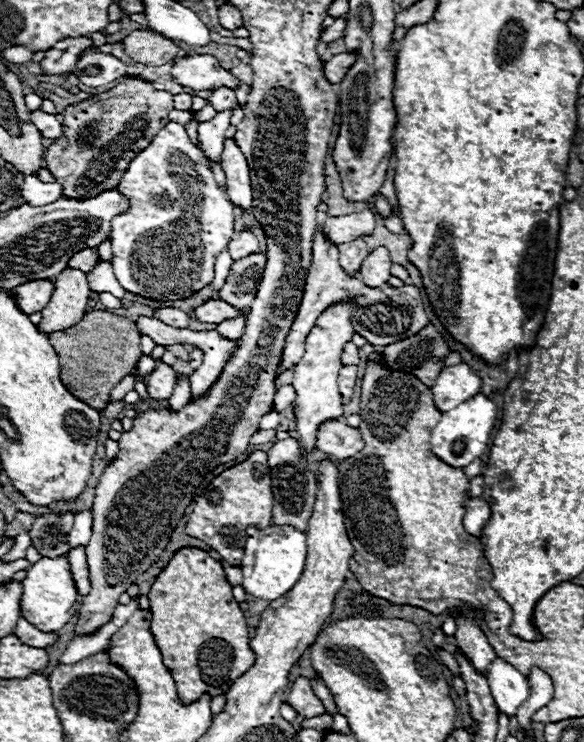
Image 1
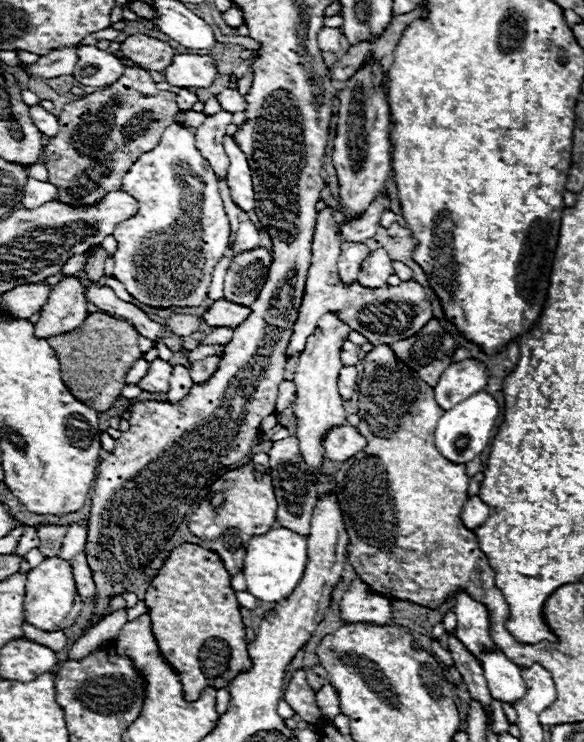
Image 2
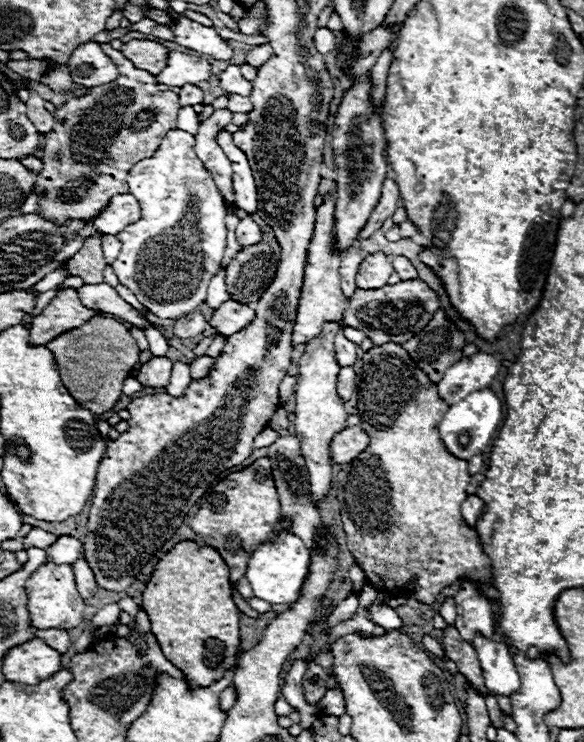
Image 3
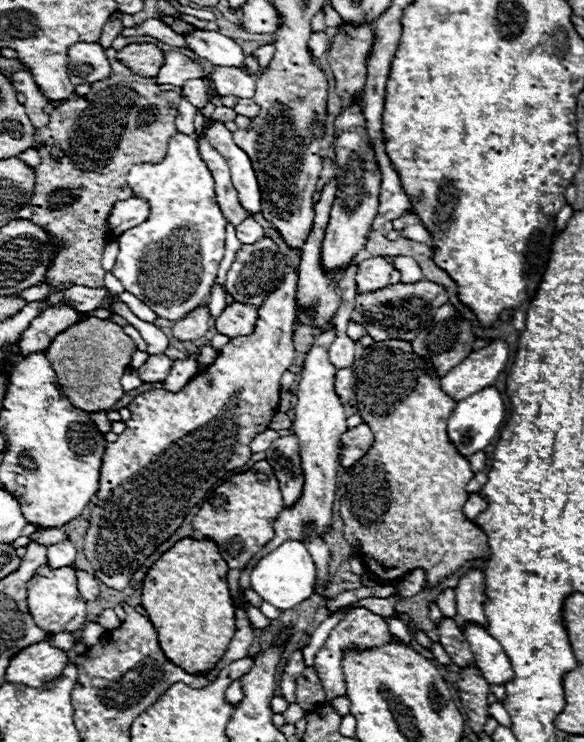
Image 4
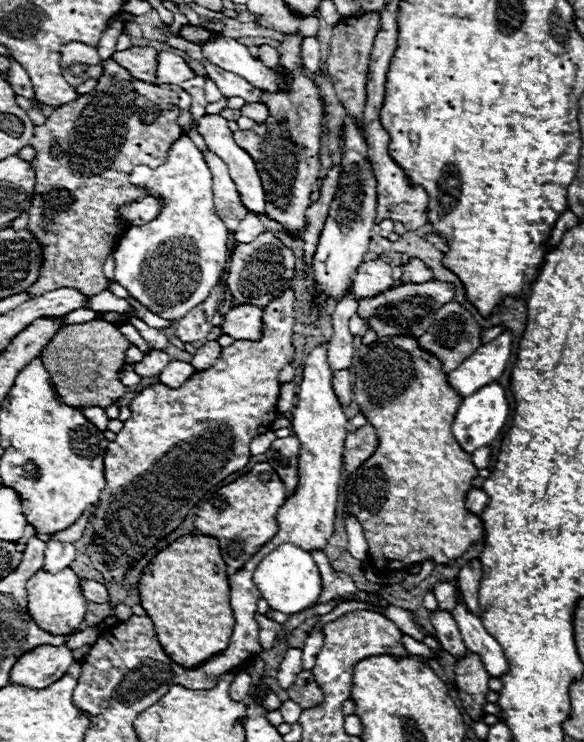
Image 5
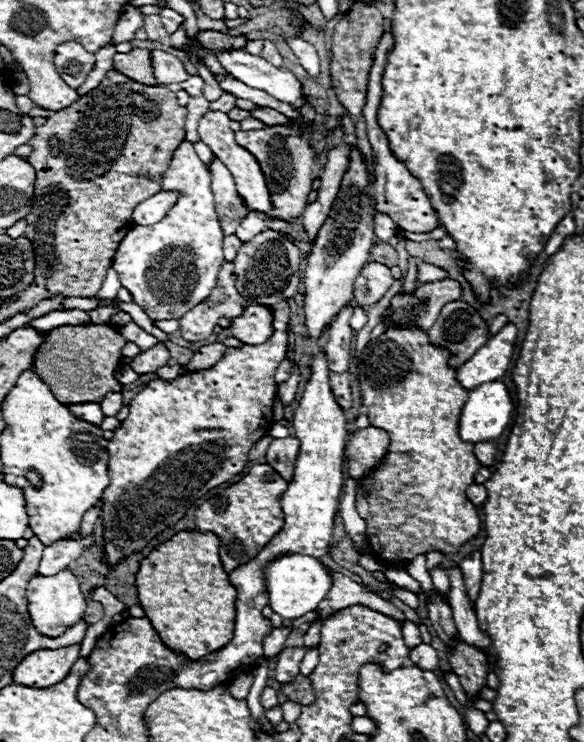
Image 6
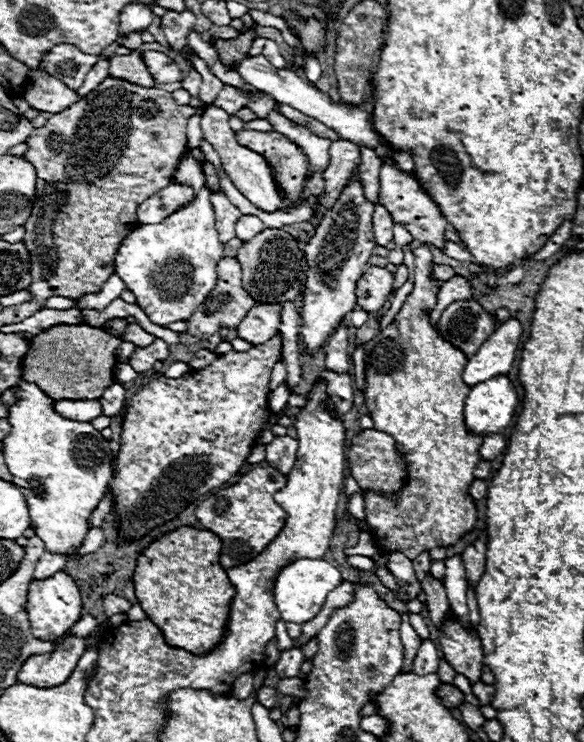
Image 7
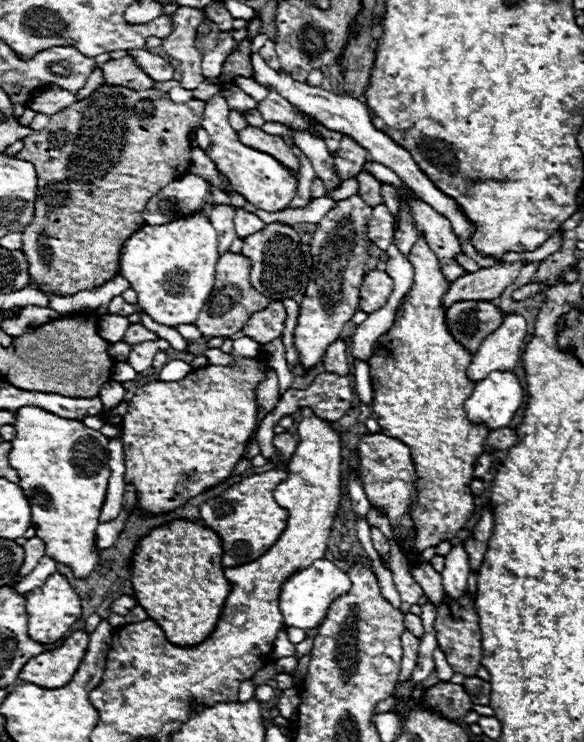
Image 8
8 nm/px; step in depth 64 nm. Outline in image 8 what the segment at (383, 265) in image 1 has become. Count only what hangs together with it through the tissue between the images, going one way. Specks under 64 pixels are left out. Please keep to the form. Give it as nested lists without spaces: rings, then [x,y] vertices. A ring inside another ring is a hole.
[[[368,270],[360,286],[360,310],[376,312],[386,306],[392,294],[392,278],[384,270]]]

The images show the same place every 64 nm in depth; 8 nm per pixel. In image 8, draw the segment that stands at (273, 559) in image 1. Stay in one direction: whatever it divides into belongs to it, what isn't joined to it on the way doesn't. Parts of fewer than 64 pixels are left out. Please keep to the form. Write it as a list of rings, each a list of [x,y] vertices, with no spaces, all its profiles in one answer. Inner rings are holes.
[[[324,558],[314,560],[308,568],[292,574],[282,586],[278,606],[282,610],[284,624],[294,626],[294,628],[302,628],[302,630],[318,626],[324,620],[330,604],[334,600],[338,600],[340,596],[346,596],[350,592],[350,588],[352,588],[352,582],[346,576],[346,572],[342,572],[330,560],[324,560]]]

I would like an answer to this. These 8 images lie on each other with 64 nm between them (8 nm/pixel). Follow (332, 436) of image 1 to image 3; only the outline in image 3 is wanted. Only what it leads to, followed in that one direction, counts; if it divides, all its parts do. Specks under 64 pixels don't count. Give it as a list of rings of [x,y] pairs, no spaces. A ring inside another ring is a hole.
[[[344,428],[330,444],[332,450],[332,462],[336,464],[350,464],[354,458],[358,458],[370,444],[370,436],[360,428]]]

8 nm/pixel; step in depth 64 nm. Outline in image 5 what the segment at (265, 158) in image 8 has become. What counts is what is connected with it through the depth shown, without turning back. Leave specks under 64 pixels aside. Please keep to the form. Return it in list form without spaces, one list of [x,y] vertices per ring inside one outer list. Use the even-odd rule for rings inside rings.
[[[204,114],[200,120],[198,120],[198,132],[202,134],[206,146],[218,154],[230,168],[230,174],[232,174],[232,180],[236,182],[236,190],[244,202],[244,206],[248,206],[250,212],[256,212],[256,214],[264,214],[264,208],[266,208],[266,192],[262,188],[262,182],[260,182],[260,176],[258,176],[258,170],[256,170],[256,162],[252,160],[252,156],[242,150],[234,138],[232,138],[232,130],[228,128],[228,120],[222,118],[220,114]]]

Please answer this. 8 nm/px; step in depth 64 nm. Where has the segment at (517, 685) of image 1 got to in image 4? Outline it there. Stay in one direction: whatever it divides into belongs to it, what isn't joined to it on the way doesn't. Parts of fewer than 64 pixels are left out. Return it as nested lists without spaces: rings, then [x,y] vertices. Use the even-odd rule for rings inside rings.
[[[466,624],[464,638],[470,644],[476,664],[480,666],[480,670],[484,670],[488,684],[506,684],[508,680],[512,680],[512,664],[508,662],[508,656],[504,654],[496,638],[492,638],[480,624]]]

